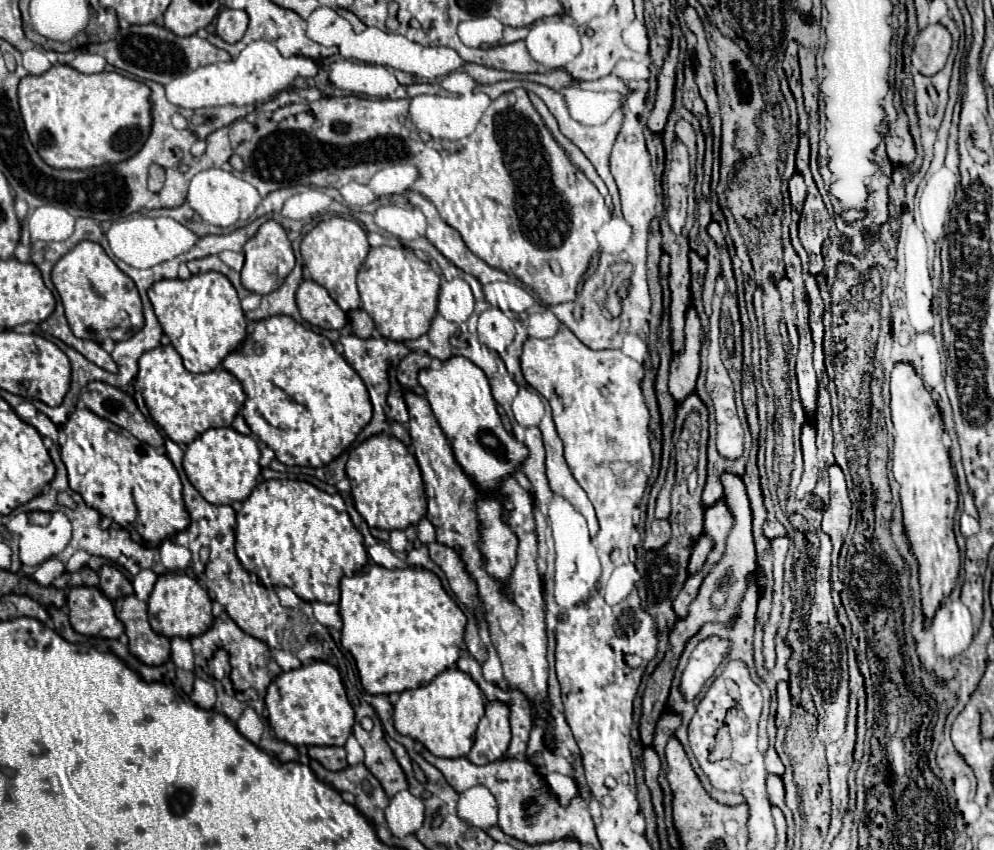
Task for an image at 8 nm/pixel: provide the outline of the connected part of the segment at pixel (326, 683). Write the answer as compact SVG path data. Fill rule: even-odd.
M321 660L281 672L267 688L265 706L275 736L293 746L345 746L355 724L355 712L347 700L337 668Z

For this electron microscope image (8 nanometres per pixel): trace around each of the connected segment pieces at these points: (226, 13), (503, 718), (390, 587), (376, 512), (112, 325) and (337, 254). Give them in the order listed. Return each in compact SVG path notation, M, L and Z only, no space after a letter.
M225 8L217 18L217 36L229 44L235 44L243 38L247 24L249 24L249 16L245 10Z
M485 704L485 714L479 722L475 744L467 758L473 764L487 764L503 758L511 742L509 704Z
M369 562L365 568L361 568L361 572L341 580L339 612L343 618L341 644L353 654L361 686L369 694L391 694L429 684L429 680L433 680L437 674L455 666L463 646L467 618L453 598L443 590L441 580L425 568L407 566L387 570Z
M375 434L353 448L347 460L347 478L351 482L355 508L369 526L383 530L405 530L427 514L419 464L395 436Z
M79 242L69 250L51 270L51 280L61 296L65 316L69 320L71 332L77 338L103 342L111 338L115 342L131 338L145 324L139 292L129 276L125 276L115 262L105 254L105 250L95 242Z
M333 216L329 220L319 222L311 232L307 232L301 240L301 256L303 264L309 270L311 278L325 286L331 294L331 298L345 310L359 308L359 292L357 292L357 272L361 264L365 262L365 256L369 252L369 242L365 230L355 222L341 216Z

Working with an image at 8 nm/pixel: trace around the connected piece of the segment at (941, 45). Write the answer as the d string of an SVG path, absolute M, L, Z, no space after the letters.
M929 24L919 32L913 44L911 62L921 74L931 76L945 66L949 50L951 50L949 30L943 24Z

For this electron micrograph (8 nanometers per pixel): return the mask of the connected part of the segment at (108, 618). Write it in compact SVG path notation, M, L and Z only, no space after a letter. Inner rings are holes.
M73 586L67 602L71 606L71 624L79 634L97 638L119 638L123 634L125 626L117 620L111 600L97 586Z

